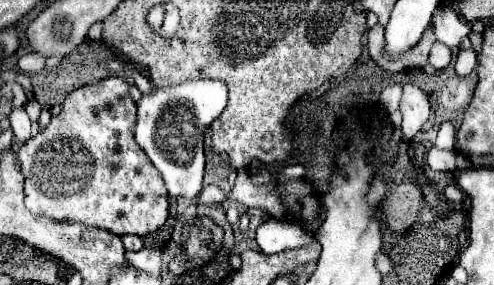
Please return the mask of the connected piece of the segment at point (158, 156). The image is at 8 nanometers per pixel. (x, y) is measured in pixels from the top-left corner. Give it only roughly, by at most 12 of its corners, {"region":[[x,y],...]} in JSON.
{"region":[[220,80],[144,94],[134,138],[172,198],[196,198]]}

